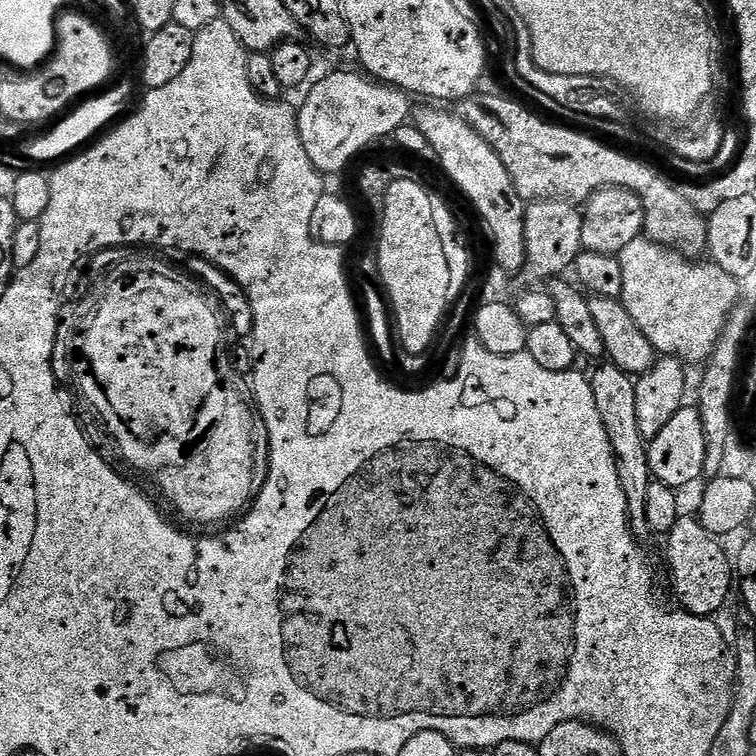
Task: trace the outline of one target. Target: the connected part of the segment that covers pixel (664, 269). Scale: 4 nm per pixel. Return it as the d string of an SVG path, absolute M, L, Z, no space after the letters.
M641 238L630 242L630 246L626 246L618 255L622 266L623 299L630 305L634 322L638 322L638 326L646 334L652 343L652 347L661 353L680 357L685 361L707 361L715 350L724 324L731 315L733 308L742 300L742 294L740 294L741 281L737 277L723 272L714 262L696 264L700 262L693 262L679 251L665 247L651 238Z

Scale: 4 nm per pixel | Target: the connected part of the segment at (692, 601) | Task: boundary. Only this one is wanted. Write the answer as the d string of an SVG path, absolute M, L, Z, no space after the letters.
M681 515L675 526L666 533L668 540L668 568L672 571L672 588L680 599L679 607L683 611L690 612L694 616L705 618L715 617L716 611L728 600L728 591L734 588L734 564L728 561L724 548L719 539L704 529L695 515Z

